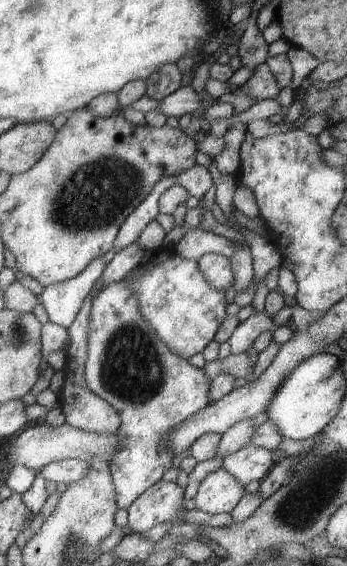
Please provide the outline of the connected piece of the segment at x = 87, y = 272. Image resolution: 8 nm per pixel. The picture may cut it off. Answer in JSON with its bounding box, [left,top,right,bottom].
[38,256,105,329]

